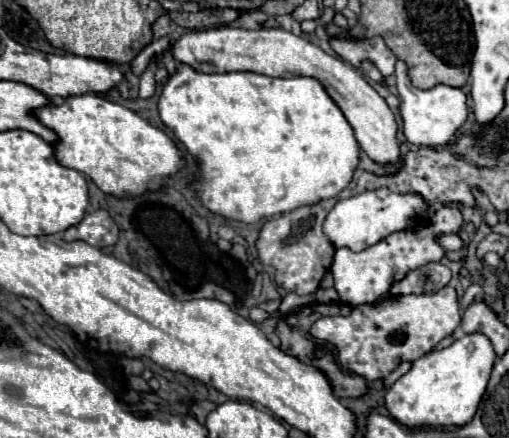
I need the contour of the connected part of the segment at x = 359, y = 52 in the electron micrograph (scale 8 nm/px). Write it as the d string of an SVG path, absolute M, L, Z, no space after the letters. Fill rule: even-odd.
M333 38L331 48L351 66L359 66L361 60L371 60L379 72L387 78L395 70L395 54L385 46L383 38L367 38L367 40L343 40L343 38Z

